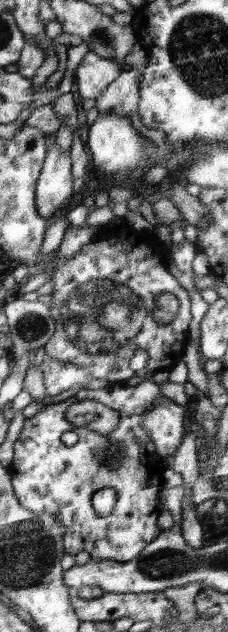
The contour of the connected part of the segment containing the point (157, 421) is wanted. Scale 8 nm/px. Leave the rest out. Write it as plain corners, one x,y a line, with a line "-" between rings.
162,396
155,406
142,418
142,427
156,443
156,450
161,456
171,454
180,444
186,434
184,424
186,409

